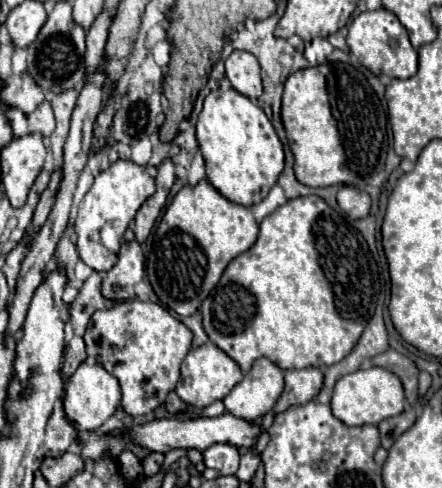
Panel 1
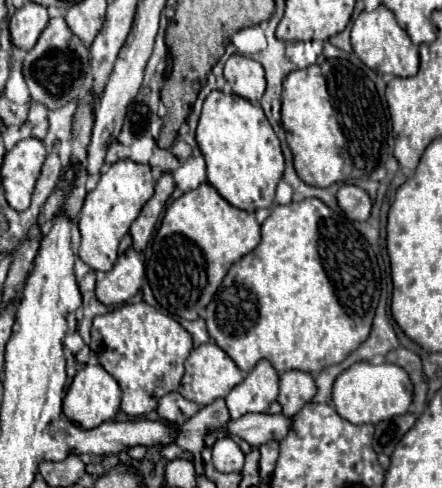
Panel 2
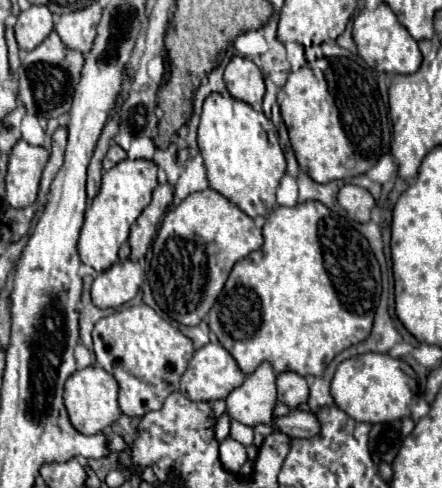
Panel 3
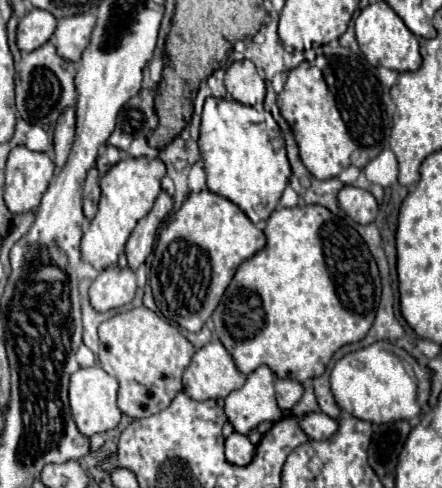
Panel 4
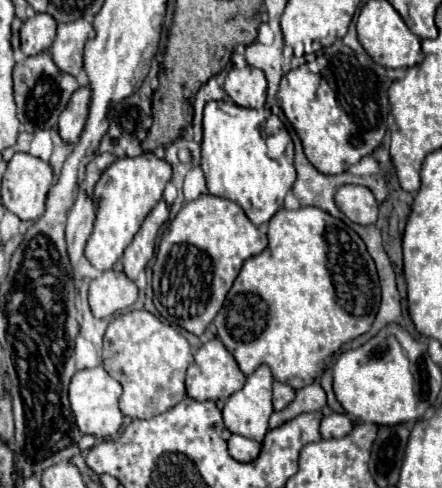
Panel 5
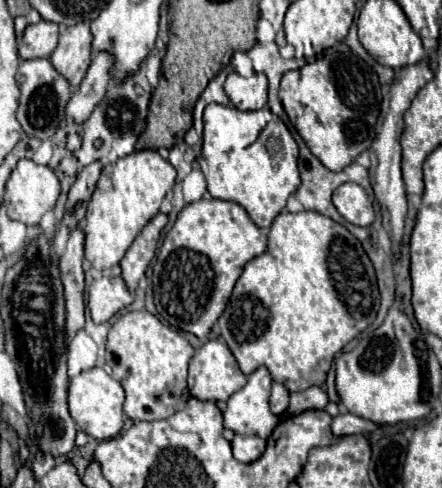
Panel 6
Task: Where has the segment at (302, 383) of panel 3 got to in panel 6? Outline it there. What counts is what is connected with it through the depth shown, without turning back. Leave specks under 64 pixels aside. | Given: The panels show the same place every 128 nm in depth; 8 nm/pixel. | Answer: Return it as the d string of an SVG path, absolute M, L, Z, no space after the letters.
M272 384L272 396L270 396L270 408L276 416L284 414L288 408L288 396L290 392L284 388L284 384Z

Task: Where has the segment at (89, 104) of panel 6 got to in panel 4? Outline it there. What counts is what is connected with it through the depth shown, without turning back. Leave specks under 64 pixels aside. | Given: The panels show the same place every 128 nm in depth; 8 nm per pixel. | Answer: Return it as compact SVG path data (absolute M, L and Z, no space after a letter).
M68 108L58 118L56 128L54 128L54 152L56 152L54 164L58 168L62 168L66 164L70 148L72 148L72 108Z

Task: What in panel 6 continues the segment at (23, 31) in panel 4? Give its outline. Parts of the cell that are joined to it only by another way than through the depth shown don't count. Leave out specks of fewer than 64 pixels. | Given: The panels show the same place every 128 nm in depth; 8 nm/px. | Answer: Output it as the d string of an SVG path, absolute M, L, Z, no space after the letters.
M40 20L38 24L28 24L20 44L20 56L24 60L46 58L54 52L58 40L58 24Z

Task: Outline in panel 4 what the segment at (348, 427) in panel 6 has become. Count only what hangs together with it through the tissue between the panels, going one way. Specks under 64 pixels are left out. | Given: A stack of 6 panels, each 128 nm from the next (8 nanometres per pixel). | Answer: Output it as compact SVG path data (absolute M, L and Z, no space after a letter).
M310 412L310 414L304 414L298 422L298 426L302 428L302 432L310 438L310 440L326 440L330 438L336 430L338 430L338 424L334 418L322 414L322 412Z

